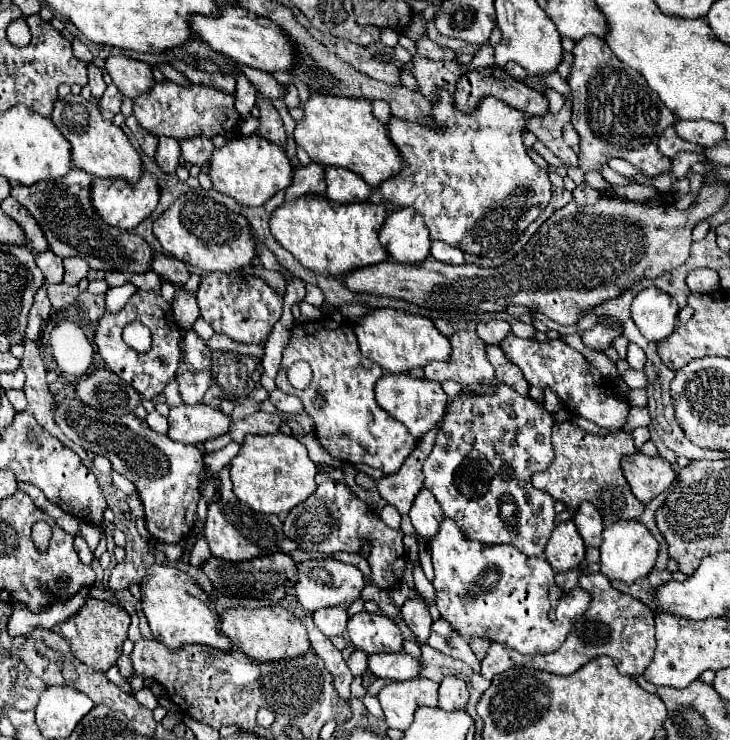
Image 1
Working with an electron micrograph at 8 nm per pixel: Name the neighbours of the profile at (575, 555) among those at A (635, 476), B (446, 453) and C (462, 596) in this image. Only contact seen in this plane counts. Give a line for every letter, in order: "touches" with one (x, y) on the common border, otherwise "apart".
A: apart
B: touches (548, 540)
C: touches (549, 563)

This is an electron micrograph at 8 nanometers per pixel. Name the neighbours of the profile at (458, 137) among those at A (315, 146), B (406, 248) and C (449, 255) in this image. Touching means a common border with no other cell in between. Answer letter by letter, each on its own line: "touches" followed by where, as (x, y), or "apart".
A: touches (398, 154)
B: touches (420, 216)
C: touches (449, 244)

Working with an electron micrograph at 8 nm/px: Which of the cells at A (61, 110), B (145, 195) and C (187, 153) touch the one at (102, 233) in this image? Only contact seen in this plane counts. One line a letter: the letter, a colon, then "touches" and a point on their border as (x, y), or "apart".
A: touches (84, 171)
B: touches (101, 216)
C: apart

